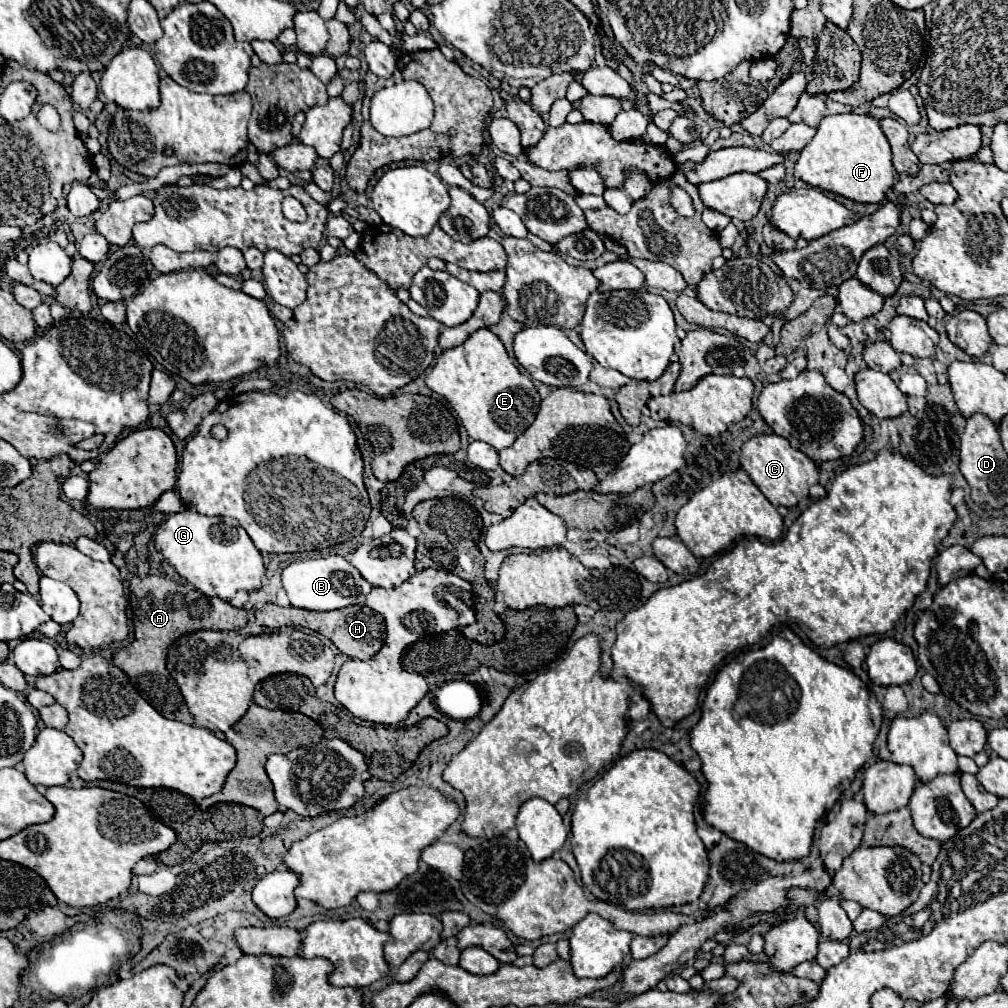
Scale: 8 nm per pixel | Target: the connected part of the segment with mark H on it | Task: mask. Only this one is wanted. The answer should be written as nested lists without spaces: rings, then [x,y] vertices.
[[[266,604],[264,608],[256,610],[256,622],[268,628],[288,628],[288,626],[300,626],[300,628],[310,628],[314,632],[322,632],[326,638],[330,638],[334,642],[334,646],[350,656],[350,658],[358,658],[358,660],[370,660],[384,644],[386,640],[386,626],[384,626],[384,618],[374,612],[368,606],[346,606],[340,610],[332,610],[332,612],[312,612],[312,610],[300,610],[294,606],[288,608],[280,608],[276,604]]]

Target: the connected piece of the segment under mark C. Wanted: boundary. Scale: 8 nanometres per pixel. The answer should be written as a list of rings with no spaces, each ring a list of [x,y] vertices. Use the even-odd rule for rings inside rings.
[[[758,434],[752,436],[740,454],[740,464],[758,490],[774,504],[774,506],[796,506],[804,496],[808,496],[808,488],[818,482],[816,464],[800,450],[792,448],[786,438],[778,434]]]

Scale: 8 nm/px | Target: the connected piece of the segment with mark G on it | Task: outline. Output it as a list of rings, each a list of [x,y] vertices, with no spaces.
[[[194,510],[168,516],[154,536],[156,550],[170,562],[170,566],[202,590],[204,596],[218,596],[232,600],[238,590],[258,590],[264,576],[264,562],[258,548],[252,544],[246,530],[234,518],[212,518]]]

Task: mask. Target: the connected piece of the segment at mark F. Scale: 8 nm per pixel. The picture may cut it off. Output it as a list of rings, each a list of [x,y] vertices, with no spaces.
[[[848,112],[848,114],[836,114],[836,116],[822,118],[814,140],[800,152],[800,156],[796,160],[794,176],[804,180],[810,186],[818,186],[822,190],[836,192],[836,194],[846,196],[856,202],[882,202],[886,192],[894,184],[896,170],[892,166],[892,154],[890,154],[888,140],[886,140],[878,120],[874,120],[870,114]]]

